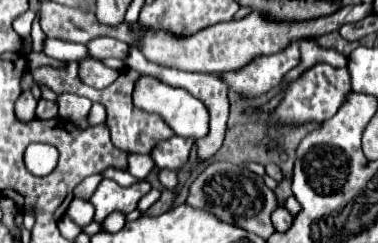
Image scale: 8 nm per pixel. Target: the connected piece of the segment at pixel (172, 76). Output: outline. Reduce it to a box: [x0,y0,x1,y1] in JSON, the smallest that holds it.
[125,47,229,163]

